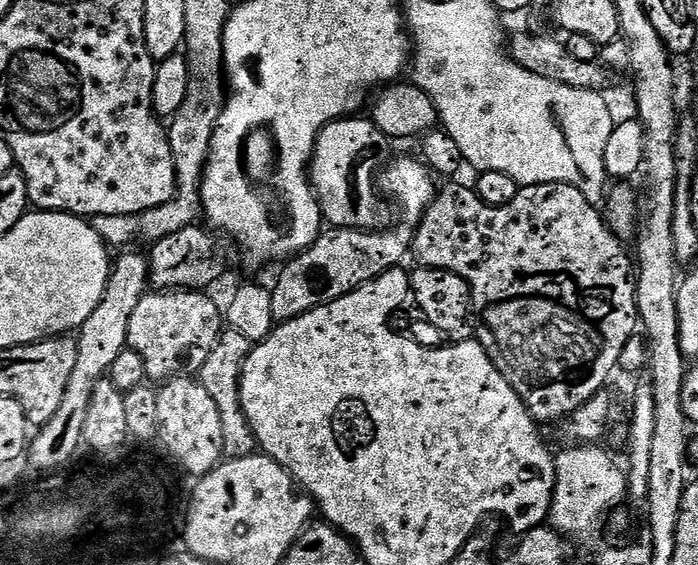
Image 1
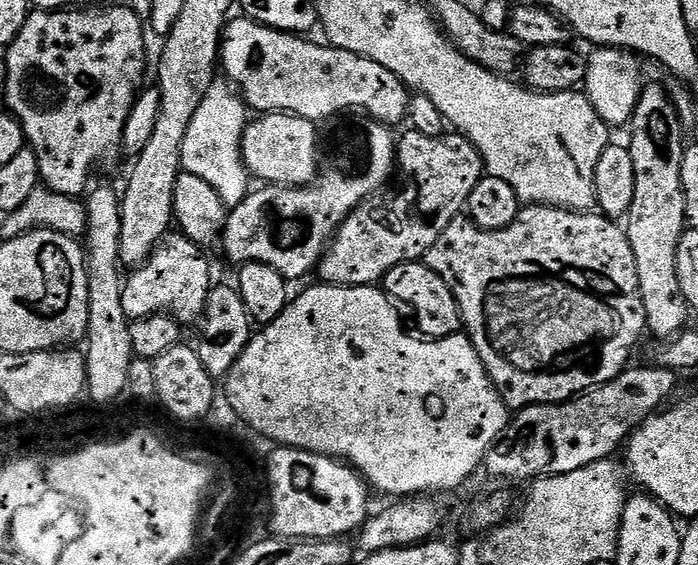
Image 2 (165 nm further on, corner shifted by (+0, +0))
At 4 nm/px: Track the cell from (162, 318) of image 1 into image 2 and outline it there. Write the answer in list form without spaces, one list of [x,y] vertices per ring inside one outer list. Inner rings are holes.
[[[169,235],[157,244],[151,258],[125,279],[122,310],[126,310],[129,318],[167,314],[176,317],[181,325],[188,326],[195,325],[203,317],[214,279],[203,250],[196,244],[199,243],[191,236]]]

